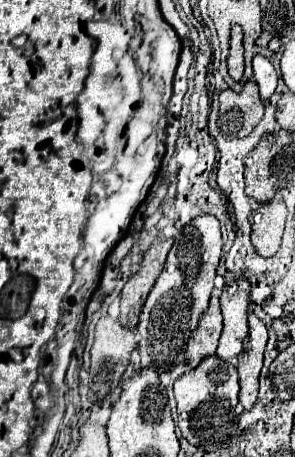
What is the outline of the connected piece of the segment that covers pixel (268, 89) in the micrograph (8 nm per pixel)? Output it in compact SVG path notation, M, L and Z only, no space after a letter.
M260 54L254 56L252 66L254 66L254 80L260 88L260 96L262 96L262 100L268 100L276 90L276 82L278 82L276 70L274 70L270 58L260 56Z

